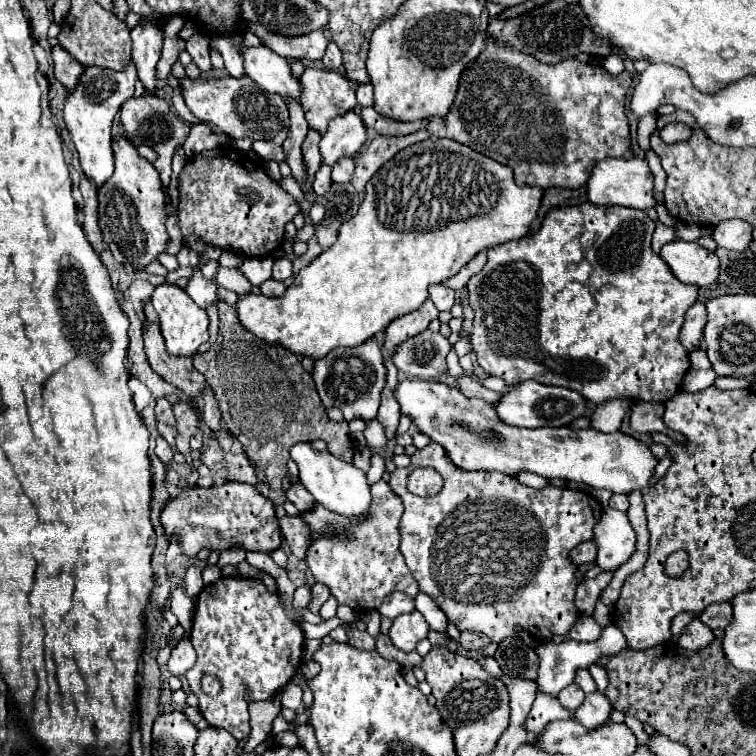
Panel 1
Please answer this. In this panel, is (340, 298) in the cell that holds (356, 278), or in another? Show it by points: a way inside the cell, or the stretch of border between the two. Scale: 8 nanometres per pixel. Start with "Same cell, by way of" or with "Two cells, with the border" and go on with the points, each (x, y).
Same cell, by way of (342, 285)

